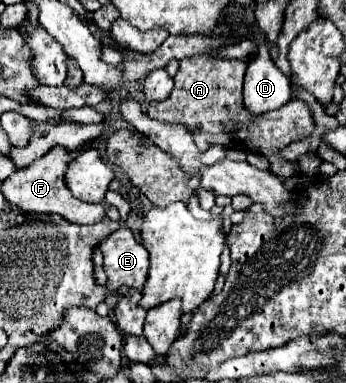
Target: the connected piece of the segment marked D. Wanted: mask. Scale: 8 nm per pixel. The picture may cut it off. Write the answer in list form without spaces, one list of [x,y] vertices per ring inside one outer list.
[[[266,40],[258,42],[258,50],[254,54],[254,58],[248,62],[248,70],[244,76],[244,104],[252,114],[264,114],[270,110],[276,110],[280,106],[284,106],[288,100],[292,98],[292,88],[290,88],[290,80],[274,66]]]

